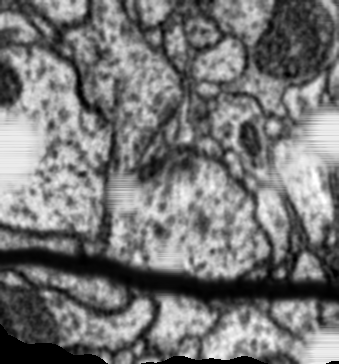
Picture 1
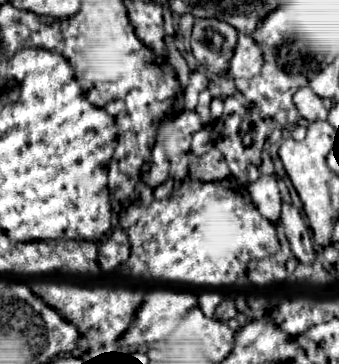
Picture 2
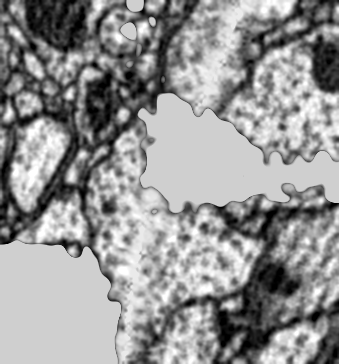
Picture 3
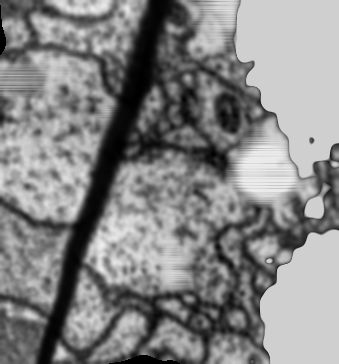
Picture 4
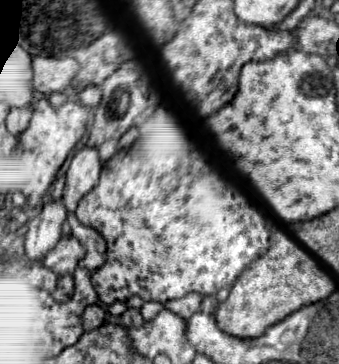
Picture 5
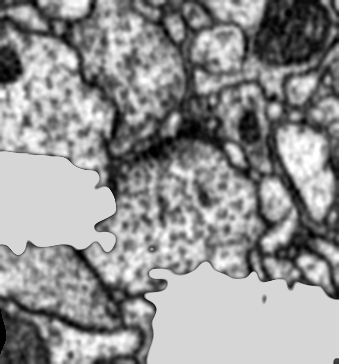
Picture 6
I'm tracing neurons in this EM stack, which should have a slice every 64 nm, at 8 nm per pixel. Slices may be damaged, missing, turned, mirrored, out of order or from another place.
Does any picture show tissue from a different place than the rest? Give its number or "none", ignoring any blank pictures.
none

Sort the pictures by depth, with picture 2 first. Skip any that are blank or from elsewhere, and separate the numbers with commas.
2, 4, 5, 1, 6, 3

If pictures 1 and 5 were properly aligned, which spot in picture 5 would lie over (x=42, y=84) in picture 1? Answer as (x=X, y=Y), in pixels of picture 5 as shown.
(x=273, y=84)

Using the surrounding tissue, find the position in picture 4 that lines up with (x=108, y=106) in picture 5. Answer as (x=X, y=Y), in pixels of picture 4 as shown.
(x=240, y=120)

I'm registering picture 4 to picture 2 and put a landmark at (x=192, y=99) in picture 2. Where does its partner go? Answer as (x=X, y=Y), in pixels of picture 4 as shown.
(x=161, y=74)

